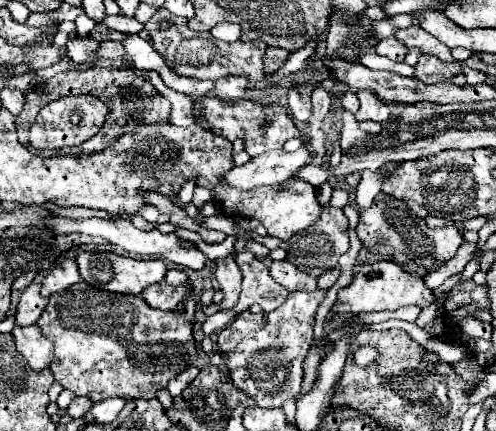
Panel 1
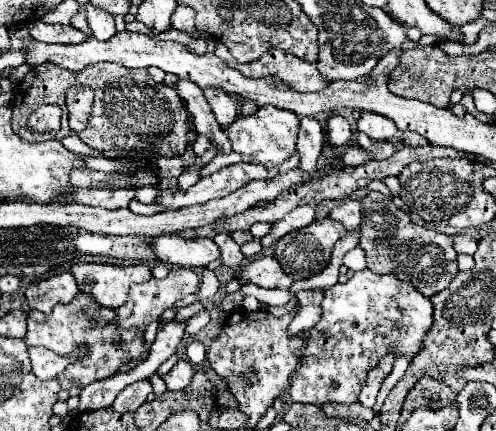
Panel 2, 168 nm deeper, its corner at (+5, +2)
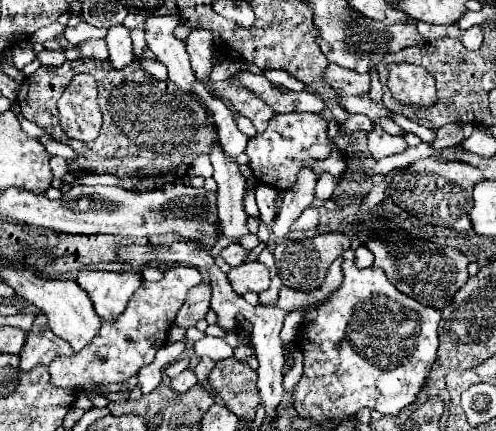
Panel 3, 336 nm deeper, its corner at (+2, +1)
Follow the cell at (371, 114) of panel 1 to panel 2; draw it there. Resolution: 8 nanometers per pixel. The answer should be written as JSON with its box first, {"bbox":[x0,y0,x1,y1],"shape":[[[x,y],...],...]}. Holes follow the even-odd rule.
{"bbox":[357,112,399,140],"shape":[[[361,112],[361,120],[357,122],[357,128],[373,140],[393,140],[399,134],[397,126],[393,126],[389,118],[381,118],[379,114],[369,114],[369,112]]]}

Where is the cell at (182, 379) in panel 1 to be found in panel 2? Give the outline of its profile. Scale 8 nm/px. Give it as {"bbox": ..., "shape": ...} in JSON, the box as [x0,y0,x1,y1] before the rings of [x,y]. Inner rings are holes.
{"bbox":[163,360,195,390],"shape":[[[179,360],[179,362],[163,376],[163,380],[165,380],[165,384],[167,384],[169,390],[183,390],[185,386],[189,386],[193,374],[195,374],[193,366],[191,366],[189,362],[185,362],[185,360]]]}

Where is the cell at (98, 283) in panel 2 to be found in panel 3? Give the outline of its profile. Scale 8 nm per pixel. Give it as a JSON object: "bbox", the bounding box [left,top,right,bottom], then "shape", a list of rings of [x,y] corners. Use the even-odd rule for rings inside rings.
{"bbox":[76,271,142,321],"shape":[[[80,271],[76,281],[88,291],[98,317],[112,321],[142,285],[142,275],[136,271]]]}

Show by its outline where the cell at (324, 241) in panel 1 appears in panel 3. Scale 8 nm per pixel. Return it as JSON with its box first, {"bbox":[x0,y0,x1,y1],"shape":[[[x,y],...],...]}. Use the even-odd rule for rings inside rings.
{"bbox":[274,231,350,291],"shape":[[[340,231],[318,233],[314,237],[302,237],[302,239],[290,239],[290,237],[286,237],[274,249],[278,277],[282,279],[282,283],[286,287],[292,287],[292,289],[298,289],[298,291],[314,291],[314,289],[318,289],[324,283],[328,267],[346,249],[350,249],[350,237],[346,233],[340,233]]]}

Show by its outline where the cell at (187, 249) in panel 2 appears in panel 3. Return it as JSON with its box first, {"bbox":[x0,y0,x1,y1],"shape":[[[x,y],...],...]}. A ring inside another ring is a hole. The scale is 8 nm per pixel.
{"bbox":[220,243,248,267],"shape":[[[230,243],[228,247],[224,247],[224,249],[220,251],[220,257],[222,257],[230,267],[242,265],[244,259],[246,259],[246,255],[248,255],[248,251],[244,251],[244,247],[238,245],[238,243]]]}

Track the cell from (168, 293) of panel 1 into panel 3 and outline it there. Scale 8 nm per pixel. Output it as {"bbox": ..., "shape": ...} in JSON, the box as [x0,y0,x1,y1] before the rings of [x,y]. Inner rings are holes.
{"bbox":[48,265,202,389],"shape":[[[170,265],[160,281],[142,283],[142,287],[128,301],[126,311],[116,321],[102,323],[96,339],[92,339],[92,343],[88,343],[84,351],[70,357],[60,355],[48,365],[50,383],[54,387],[72,389],[80,389],[92,383],[124,383],[144,365],[150,365],[154,361],[156,351],[166,343],[168,331],[174,325],[176,313],[186,301],[188,291],[200,283],[202,273],[196,267],[186,265]]]}

